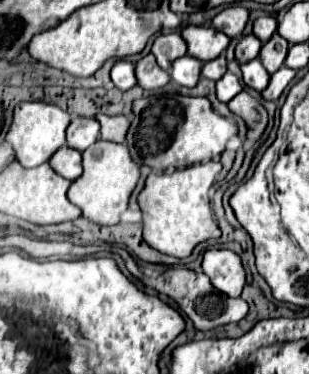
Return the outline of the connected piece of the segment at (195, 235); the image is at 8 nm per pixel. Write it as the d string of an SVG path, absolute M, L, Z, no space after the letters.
M221 155L215 156L206 163L166 172L152 170L145 181L145 189L137 197L143 211L143 239L147 241L147 245L165 255L185 259L201 241L221 237L221 229L215 223L209 205L209 189L221 171L220 157Z

